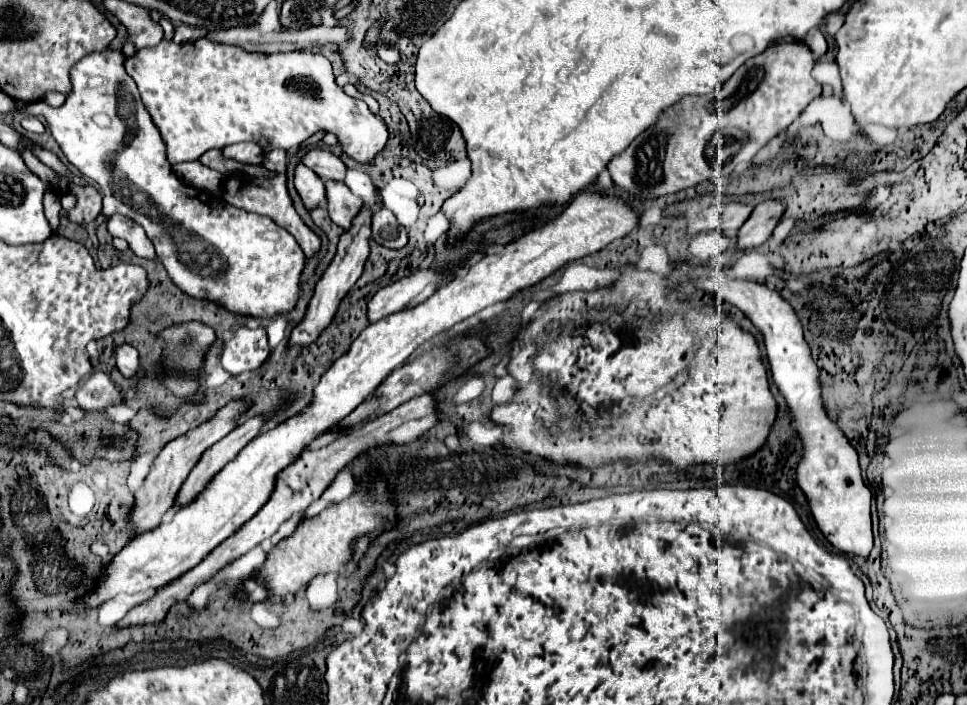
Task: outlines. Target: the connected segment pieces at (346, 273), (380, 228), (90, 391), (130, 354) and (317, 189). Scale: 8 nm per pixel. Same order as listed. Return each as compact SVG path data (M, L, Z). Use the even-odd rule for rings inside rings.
M363 205L361 211L357 213L357 217L353 219L351 227L345 229L345 233L339 237L339 245L337 245L337 255L333 257L331 265L325 269L323 273L323 279L315 285L315 293L313 293L313 299L309 303L309 309L307 309L307 315L305 319L293 329L291 333L291 341L289 345L301 345L301 347L307 347L311 341L315 341L319 337L319 333L331 323L343 295L347 295L347 291L355 285L355 281L361 277L363 273L363 265L369 257L369 239L371 239L371 209L369 205Z
M379 209L373 215L373 239L387 249L401 249L407 245L407 233L401 231L397 217L389 209Z
M97 371L97 373L91 373L87 377L87 381L77 389L75 401L85 411L99 411L99 409L105 409L113 403L121 403L123 393L119 387L115 387L109 381L107 373Z
M131 345L115 347L115 361L117 361L119 371L125 377L131 379L131 377L137 375L137 371L139 371L139 355L137 355L137 351Z
M297 163L293 183L307 209L313 209L325 203L325 187L321 177L315 171L309 171L309 167L305 167L303 163Z

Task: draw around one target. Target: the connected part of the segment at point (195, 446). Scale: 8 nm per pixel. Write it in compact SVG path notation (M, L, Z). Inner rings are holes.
M239 401L239 403L229 403L229 405L223 407L211 421L203 423L201 427L189 431L189 433L183 435L183 437L173 439L171 443L167 443L167 445L163 447L163 451L155 457L155 461L153 461L153 465L151 465L151 469L149 469L149 475L147 475L145 481L143 481L141 493L135 495L135 509L133 509L133 513L129 515L129 521L131 521L131 525L135 527L135 533L137 533L137 535L141 535L143 531L147 531L147 529L151 529L151 527L155 527L155 525L161 523L163 513L173 507L175 497L177 497L177 493L179 493L183 481L187 479L187 475L191 473L191 469L197 465L197 461L201 459L201 455L203 455L211 445L215 445L217 441L221 441L229 431L235 429L237 415L241 415L245 407L247 407L247 405L241 405L241 401Z

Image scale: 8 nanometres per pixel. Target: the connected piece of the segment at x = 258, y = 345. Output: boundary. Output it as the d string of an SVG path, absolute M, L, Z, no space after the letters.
M239 327L233 337L223 345L221 365L225 371L237 377L241 373L259 369L269 357L269 353L271 349L267 343L267 331L263 327Z

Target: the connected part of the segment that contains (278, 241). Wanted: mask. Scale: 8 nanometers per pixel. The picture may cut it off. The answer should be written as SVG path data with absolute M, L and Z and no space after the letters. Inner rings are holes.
M119 49L85 55L71 71L71 91L61 107L53 109L41 101L27 107L25 113L45 117L49 131L67 161L99 187L105 215L125 215L145 229L169 277L187 295L219 301L231 311L253 317L275 317L293 311L299 293L299 275L305 265L305 255L299 243L269 217L231 207L221 201L219 195L205 195L205 191L189 187L173 173L171 163L165 157L165 141L161 139L149 111L145 111L137 85L127 75L123 63L125 55Z

